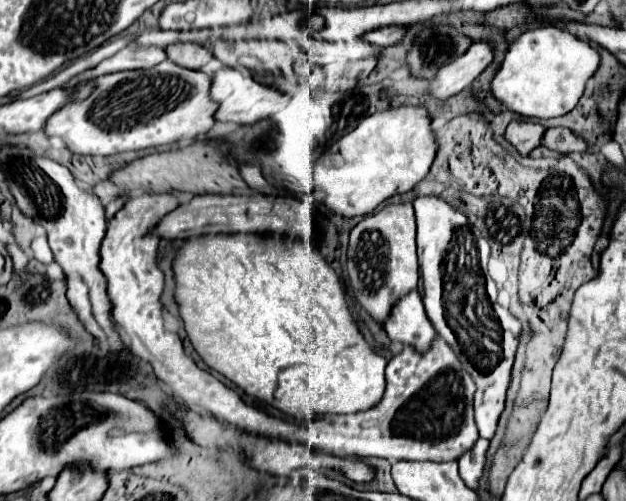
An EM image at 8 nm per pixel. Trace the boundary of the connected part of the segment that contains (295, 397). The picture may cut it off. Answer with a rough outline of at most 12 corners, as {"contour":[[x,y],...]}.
{"contour":[[191,237],[173,299],[281,413],[373,409],[387,359],[313,245]]}

